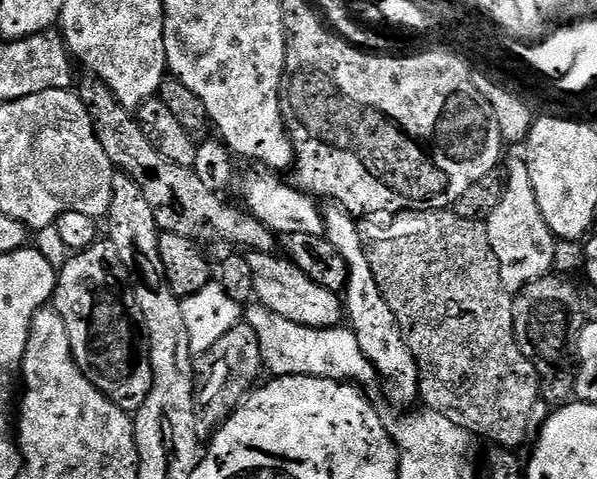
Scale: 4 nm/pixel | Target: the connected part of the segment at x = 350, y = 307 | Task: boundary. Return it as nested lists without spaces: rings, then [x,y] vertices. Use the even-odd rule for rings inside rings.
[[[329,206],[329,209],[326,207],[323,215],[325,218],[323,235],[343,256],[348,272],[343,289],[347,326],[355,334],[359,350],[363,350],[363,354],[377,371],[380,383],[382,385],[385,383],[386,398],[395,407],[405,408],[401,410],[412,409],[421,395],[419,370],[415,366],[413,355],[407,350],[407,342],[403,342],[403,330],[399,330],[399,322],[395,322],[391,306],[387,306],[387,302],[383,302],[383,294],[379,294],[379,282],[375,282],[375,274],[371,274],[371,262],[367,262],[367,254],[359,238],[358,221],[336,206]]]

